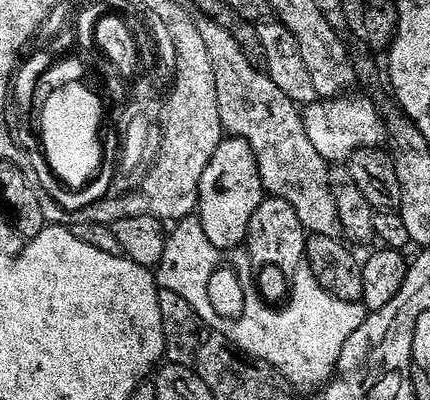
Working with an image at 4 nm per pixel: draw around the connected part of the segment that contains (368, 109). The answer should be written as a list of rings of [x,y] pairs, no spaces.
[[[326,97],[309,101],[303,106],[302,116],[306,127],[306,136],[314,151],[322,155],[329,163],[340,163],[359,149],[374,149],[383,146],[386,141],[386,121],[376,110],[376,105],[368,97]]]

